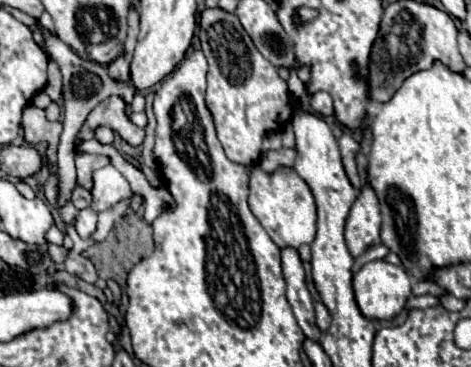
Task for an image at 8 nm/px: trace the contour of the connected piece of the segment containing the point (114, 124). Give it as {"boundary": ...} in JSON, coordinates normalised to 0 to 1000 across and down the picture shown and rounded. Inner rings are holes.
{"boundary":[[[227,264],[185,313],[176,346],[163,362],[163,384],[193,379],[206,346],[240,351],[278,395],[299,395],[308,379],[308,351],[295,351],[274,330],[274,319],[265,313],[265,281],[253,264]]]}

